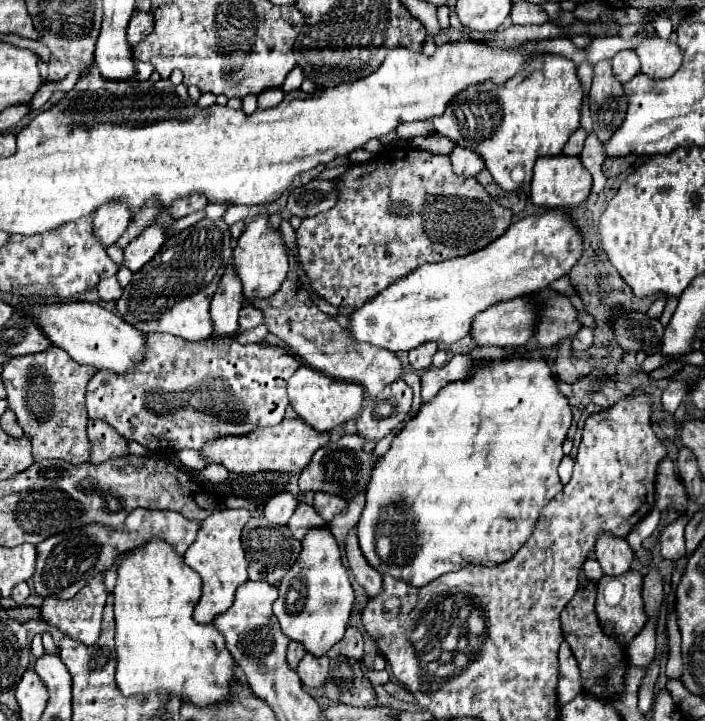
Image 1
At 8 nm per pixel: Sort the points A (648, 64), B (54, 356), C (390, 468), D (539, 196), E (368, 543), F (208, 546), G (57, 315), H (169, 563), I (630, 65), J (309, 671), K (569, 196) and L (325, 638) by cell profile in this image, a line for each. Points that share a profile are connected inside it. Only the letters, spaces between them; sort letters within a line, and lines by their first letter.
A
B
C E
D K
F
G
H
I
J
L

